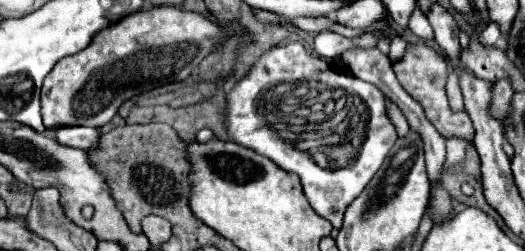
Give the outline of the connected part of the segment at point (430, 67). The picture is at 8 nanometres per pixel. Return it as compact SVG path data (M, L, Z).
M408 43L402 59L398 59L394 65L394 73L400 81L400 85L406 89L406 93L416 99L422 107L424 113L428 115L430 123L444 135L444 139L462 139L472 143L474 139L474 127L466 111L454 111L448 105L446 97L446 77L448 77L448 59L442 51L438 51L432 45L426 43Z

